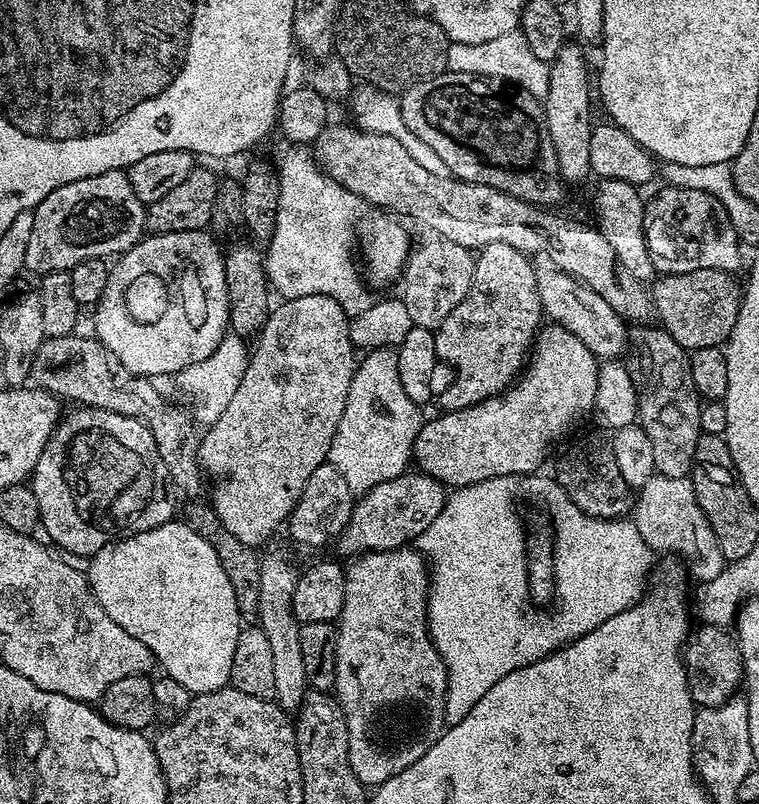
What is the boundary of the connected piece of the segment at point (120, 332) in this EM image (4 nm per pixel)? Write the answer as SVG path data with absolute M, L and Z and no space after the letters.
M207 231L202 232L171 232L170 234L145 235L133 248L119 257L117 264L111 265L106 282L106 294L94 306L94 336L101 340L110 350L114 350L123 360L126 370L130 370L135 376L147 376L157 378L156 376L168 376L181 372L186 366L196 362L202 362L214 354L214 350L224 341L228 326L228 290L227 274L224 272L225 257L222 255L222 248L211 240L213 237Z

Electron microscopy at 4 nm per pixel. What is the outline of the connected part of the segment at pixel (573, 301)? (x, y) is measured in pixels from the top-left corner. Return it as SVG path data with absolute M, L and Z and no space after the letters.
M553 268L539 271L536 276L536 285L540 291L540 307L545 313L553 316L553 321L559 322L574 338L578 338L593 352L597 358L614 360L623 357L626 352L626 341L629 331L626 329L626 321L612 309L606 298L594 294L580 280L573 279L565 272Z

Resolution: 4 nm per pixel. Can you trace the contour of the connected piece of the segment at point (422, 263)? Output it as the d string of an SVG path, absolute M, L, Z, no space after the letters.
M432 238L429 244L413 251L402 273L402 299L413 325L435 330L446 322L446 314L466 298L470 282L474 282L476 256L473 249L458 246L458 242Z

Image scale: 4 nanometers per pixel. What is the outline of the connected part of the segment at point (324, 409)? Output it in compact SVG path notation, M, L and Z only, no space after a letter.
M315 290L309 291L309 296L296 296L277 308L275 305L258 333L256 348L254 344L246 374L242 374L242 382L238 382L230 406L222 410L218 422L207 425L205 432L208 433L200 436L200 467L205 477L216 483L210 497L212 509L238 542L261 546L279 528L281 531L298 498L302 498L310 474L328 459L358 365L348 329L349 319L334 298L326 298Z

